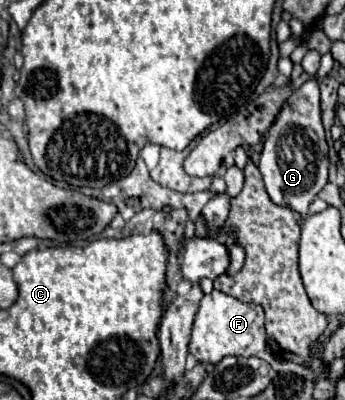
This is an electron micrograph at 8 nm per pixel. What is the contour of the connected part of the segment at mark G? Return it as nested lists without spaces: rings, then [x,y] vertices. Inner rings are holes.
[[[308,79],[288,97],[286,105],[272,123],[272,129],[268,129],[258,169],[272,203],[290,207],[292,211],[304,215],[310,201],[328,181],[328,165],[328,145],[320,121],[320,91],[316,79]]]

